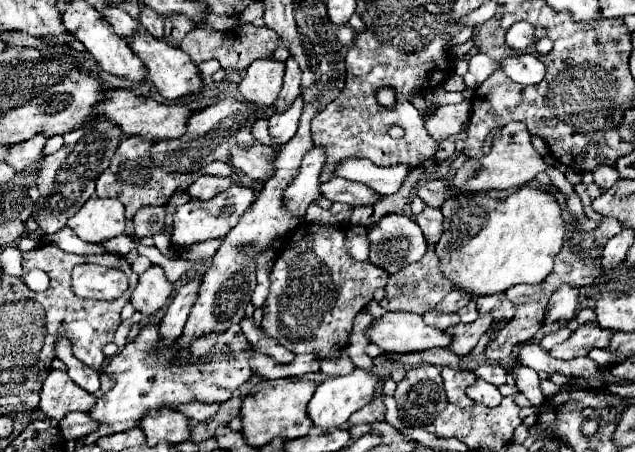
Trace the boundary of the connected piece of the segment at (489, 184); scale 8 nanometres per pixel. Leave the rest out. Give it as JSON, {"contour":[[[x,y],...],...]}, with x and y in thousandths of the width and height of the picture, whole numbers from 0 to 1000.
{"contour":[[[803,270],[791,283],[791,292],[781,301],[775,332],[765,345],[756,350],[737,350],[731,358],[731,367],[718,381],[718,389],[706,403],[712,420],[737,429],[737,425],[759,425],[759,420],[806,420],[806,416],[819,416],[831,403],[841,398],[841,389],[847,381],[860,381],[869,398],[869,407],[891,429],[894,438],[894,465],[910,482],[910,504],[913,509],[935,509],[939,496],[932,487],[923,482],[920,465],[917,465],[917,447],[904,425],[904,412],[888,394],[888,385],[879,372],[869,372],[857,358],[857,350],[838,327],[835,319],[835,292],[822,270]]]}

